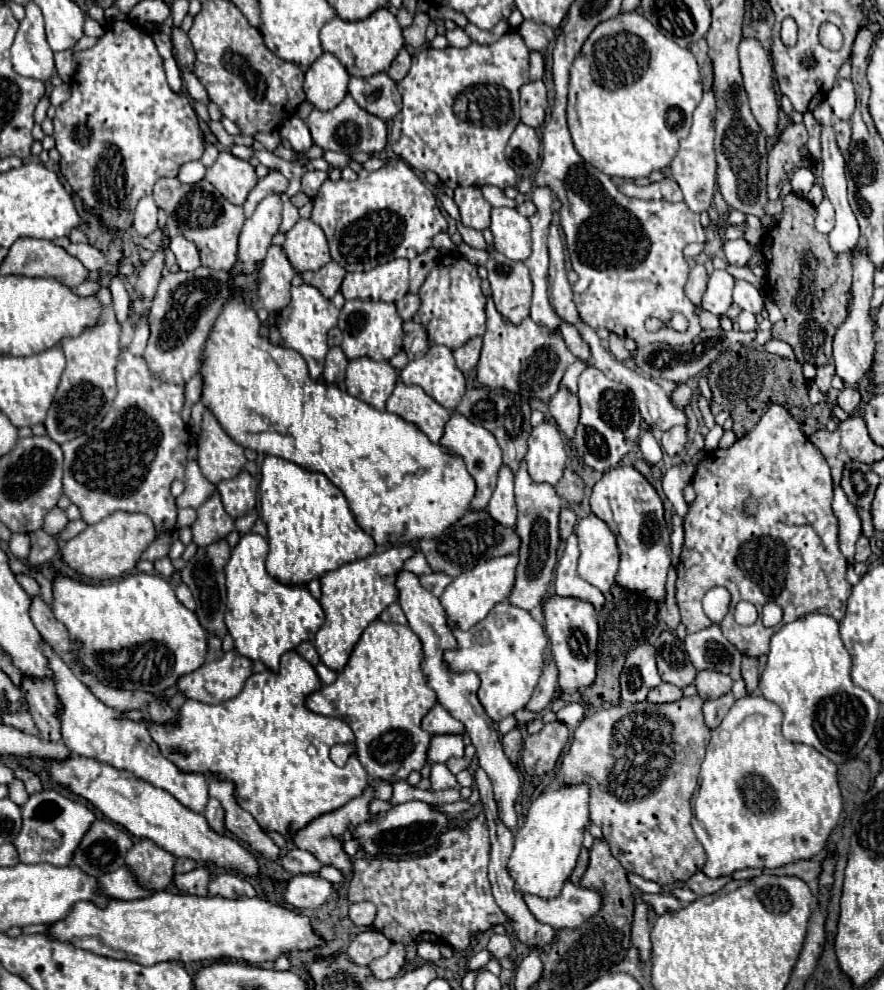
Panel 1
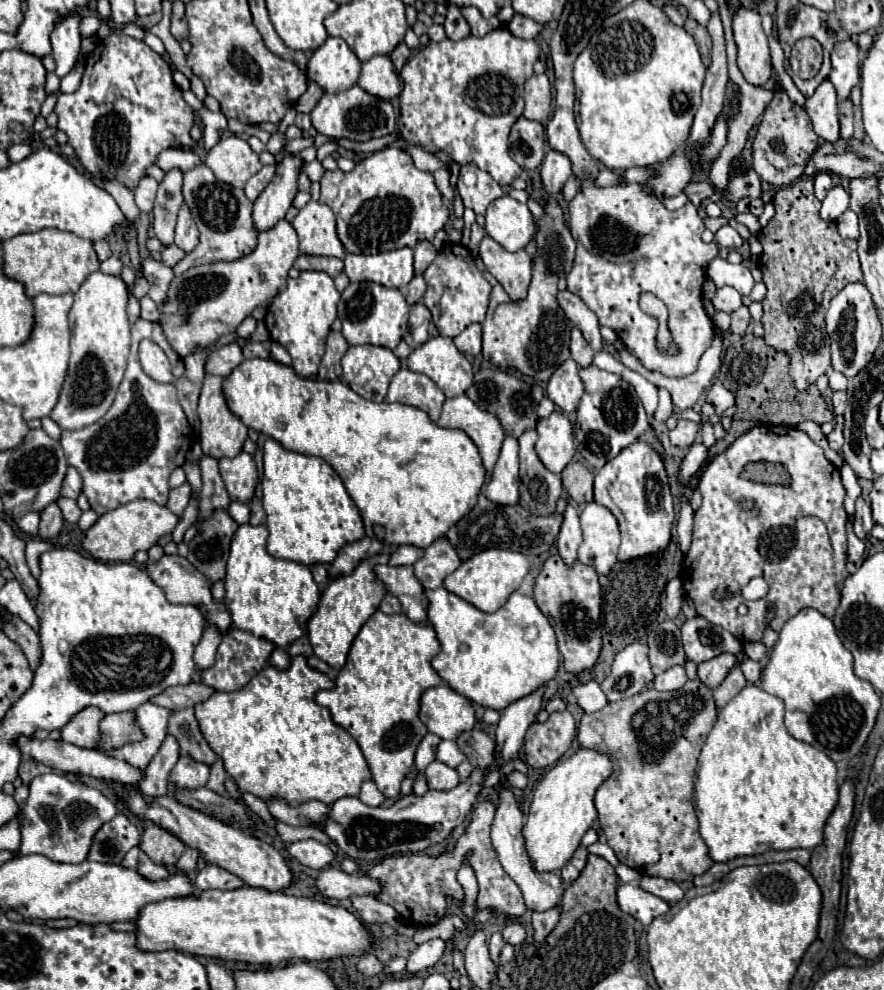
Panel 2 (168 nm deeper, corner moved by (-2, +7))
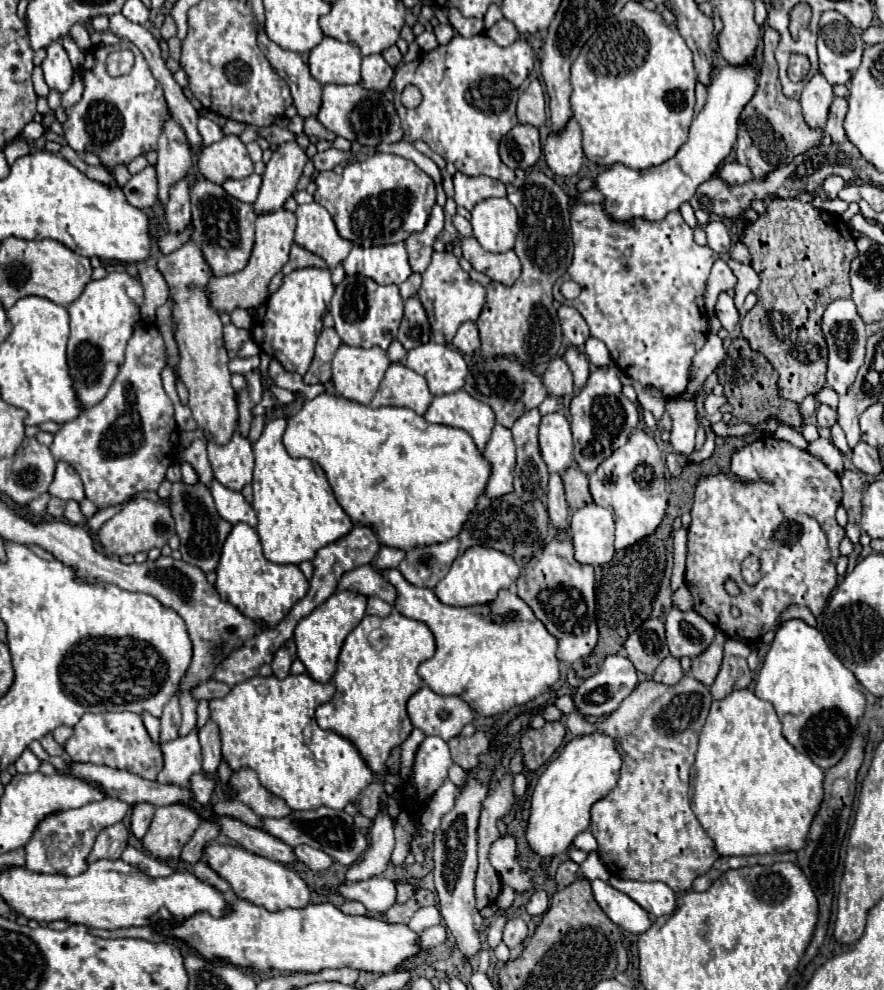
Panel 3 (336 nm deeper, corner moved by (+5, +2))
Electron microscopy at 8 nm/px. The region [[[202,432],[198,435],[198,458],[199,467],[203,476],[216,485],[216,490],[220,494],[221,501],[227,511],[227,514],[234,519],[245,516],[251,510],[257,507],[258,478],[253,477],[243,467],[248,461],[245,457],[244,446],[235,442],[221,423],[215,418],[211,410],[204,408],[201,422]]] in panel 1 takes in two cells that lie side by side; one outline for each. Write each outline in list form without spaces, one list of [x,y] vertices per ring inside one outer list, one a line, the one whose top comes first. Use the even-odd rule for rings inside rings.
[[[207,407],[202,414],[201,429],[197,440],[199,456],[196,461],[203,476],[213,485],[237,476],[248,461],[243,453],[244,446],[225,432]]]
[[[245,469],[230,480],[221,480],[216,485],[227,514],[234,519],[245,516],[257,507],[258,478]]]

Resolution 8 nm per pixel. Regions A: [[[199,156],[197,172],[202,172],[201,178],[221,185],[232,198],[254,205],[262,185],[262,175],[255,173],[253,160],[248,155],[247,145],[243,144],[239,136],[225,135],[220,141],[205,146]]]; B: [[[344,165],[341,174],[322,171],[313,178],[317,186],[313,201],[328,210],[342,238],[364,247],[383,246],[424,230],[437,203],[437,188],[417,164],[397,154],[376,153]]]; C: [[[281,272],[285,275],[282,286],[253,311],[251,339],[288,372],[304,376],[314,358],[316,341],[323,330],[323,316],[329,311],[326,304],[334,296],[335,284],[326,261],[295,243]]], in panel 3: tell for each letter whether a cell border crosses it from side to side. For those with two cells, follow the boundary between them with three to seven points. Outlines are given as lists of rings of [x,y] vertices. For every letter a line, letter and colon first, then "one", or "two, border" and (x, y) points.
A: two, border (254, 173), (237, 179), (225, 179), (220, 184)
B: one
C: two, border (327, 267), (298, 267), (284, 274)

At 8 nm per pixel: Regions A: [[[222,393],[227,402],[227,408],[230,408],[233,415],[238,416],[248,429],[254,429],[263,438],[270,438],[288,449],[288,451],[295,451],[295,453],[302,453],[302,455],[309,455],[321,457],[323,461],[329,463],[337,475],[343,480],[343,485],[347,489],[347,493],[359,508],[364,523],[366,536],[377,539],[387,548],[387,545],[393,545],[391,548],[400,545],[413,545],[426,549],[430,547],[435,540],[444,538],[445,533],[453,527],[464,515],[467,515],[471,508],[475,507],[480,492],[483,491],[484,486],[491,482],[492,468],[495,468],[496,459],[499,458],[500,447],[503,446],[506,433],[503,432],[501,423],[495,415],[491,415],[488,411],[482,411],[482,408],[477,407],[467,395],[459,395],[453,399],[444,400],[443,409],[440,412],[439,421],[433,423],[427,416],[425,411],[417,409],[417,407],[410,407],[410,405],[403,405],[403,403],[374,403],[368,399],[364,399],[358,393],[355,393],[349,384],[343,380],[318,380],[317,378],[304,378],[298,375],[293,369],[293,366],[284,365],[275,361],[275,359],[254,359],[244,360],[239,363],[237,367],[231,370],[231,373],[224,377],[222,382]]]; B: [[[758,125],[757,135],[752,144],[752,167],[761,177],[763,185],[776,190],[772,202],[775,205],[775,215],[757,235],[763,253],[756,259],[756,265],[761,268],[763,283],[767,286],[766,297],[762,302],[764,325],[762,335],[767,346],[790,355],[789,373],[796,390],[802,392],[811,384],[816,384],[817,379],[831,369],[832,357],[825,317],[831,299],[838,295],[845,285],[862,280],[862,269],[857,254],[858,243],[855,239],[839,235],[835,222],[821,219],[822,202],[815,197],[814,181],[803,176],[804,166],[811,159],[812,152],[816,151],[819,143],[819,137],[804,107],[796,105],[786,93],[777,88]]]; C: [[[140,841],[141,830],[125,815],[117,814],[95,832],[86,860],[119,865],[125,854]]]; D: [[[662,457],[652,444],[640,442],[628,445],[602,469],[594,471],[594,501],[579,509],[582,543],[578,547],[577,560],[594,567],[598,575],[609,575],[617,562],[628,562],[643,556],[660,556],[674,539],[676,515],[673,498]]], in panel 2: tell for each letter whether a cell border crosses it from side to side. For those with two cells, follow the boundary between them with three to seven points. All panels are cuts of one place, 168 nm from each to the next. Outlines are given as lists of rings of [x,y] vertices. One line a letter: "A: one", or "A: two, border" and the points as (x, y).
A: two, border (435, 424), (444, 428), (459, 428), (470, 438), (476, 446), (484, 468), (484, 485)
B: two, border (802, 176), (788, 185), (775, 189)
C: one
D: two, border (594, 501), (602, 504), (617, 521), (620, 536), (616, 552), (618, 561)

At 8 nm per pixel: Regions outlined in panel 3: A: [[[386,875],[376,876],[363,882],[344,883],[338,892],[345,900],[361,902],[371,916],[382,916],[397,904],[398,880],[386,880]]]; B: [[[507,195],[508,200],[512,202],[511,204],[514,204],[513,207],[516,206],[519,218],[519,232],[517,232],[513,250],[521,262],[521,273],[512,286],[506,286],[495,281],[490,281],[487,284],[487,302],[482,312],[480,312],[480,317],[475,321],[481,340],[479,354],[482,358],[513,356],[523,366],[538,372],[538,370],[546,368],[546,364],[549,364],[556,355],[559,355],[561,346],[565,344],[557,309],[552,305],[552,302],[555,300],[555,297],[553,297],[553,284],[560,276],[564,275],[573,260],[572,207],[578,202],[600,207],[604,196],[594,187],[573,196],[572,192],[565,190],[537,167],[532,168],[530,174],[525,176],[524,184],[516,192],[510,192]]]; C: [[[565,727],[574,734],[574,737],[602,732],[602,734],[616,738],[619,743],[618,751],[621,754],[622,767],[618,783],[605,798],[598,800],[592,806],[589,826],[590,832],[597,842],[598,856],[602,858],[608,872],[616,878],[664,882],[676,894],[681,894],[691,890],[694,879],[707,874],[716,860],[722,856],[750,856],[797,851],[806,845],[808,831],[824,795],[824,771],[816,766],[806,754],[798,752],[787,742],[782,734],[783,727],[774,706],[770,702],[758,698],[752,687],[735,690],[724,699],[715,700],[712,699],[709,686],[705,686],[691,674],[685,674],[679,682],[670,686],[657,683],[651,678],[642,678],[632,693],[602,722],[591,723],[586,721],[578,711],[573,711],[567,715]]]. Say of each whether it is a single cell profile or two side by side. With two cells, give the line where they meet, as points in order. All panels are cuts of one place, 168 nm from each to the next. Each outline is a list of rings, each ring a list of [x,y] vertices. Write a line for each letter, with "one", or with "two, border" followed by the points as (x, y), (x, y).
A: one
B: one
C: two, border (712, 699), (698, 737), (691, 769), (689, 800), (691, 810), (721, 856)

